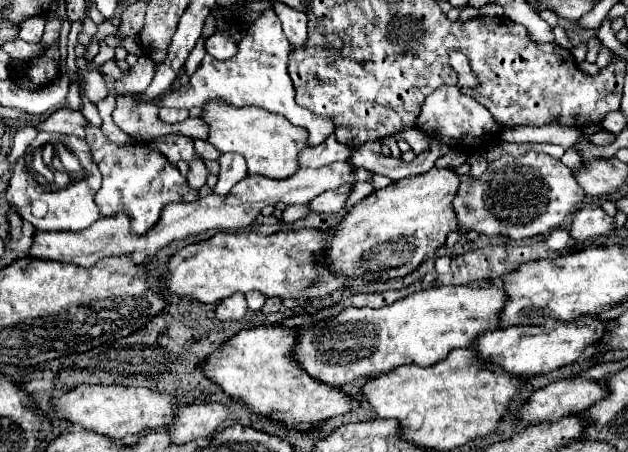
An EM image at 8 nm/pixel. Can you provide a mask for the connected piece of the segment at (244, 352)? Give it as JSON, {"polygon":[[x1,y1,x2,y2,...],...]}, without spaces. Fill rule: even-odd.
{"polygon":[[259,326,243,330,233,336,227,346,221,346,221,350,213,352,205,360,201,372,219,384,225,394,245,402,257,414,291,426,301,422,317,424,359,408,359,402,353,396,345,394,337,386,327,386,325,382,311,378,301,366,297,366,293,356,297,334,299,332,295,328,283,326]]}

